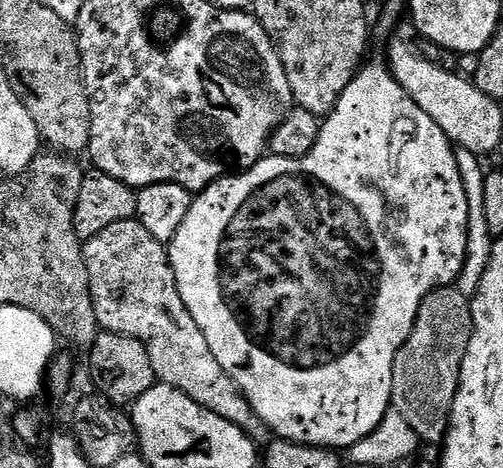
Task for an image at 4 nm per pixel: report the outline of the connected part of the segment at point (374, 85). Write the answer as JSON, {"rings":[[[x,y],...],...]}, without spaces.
{"rings":[[[366,62],[359,67],[348,90],[340,94],[333,112],[322,120],[320,138],[308,155],[304,158],[267,155],[251,168],[227,174],[195,195],[184,226],[176,230],[176,238],[168,245],[180,298],[184,298],[188,314],[192,314],[204,338],[208,338],[216,362],[224,366],[228,378],[236,382],[252,406],[255,417],[263,420],[277,439],[345,450],[368,438],[380,426],[384,414],[391,411],[392,366],[396,354],[404,346],[424,298],[434,289],[449,288],[457,281],[468,250],[468,194],[464,194],[464,182],[460,182],[455,153],[444,130],[412,102],[404,86],[394,80],[389,67],[385,63]]]}

